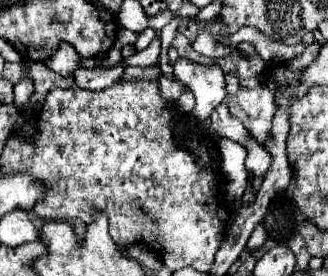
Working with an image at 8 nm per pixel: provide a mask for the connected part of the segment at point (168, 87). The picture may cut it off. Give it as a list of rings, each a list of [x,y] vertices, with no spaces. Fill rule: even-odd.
[[[161,75],[157,83],[159,83],[161,97],[163,97],[167,103],[171,103],[171,105],[175,105],[175,103],[179,101],[181,93],[187,89],[185,83],[181,83],[181,81],[173,81],[173,79],[167,79],[165,75]]]

